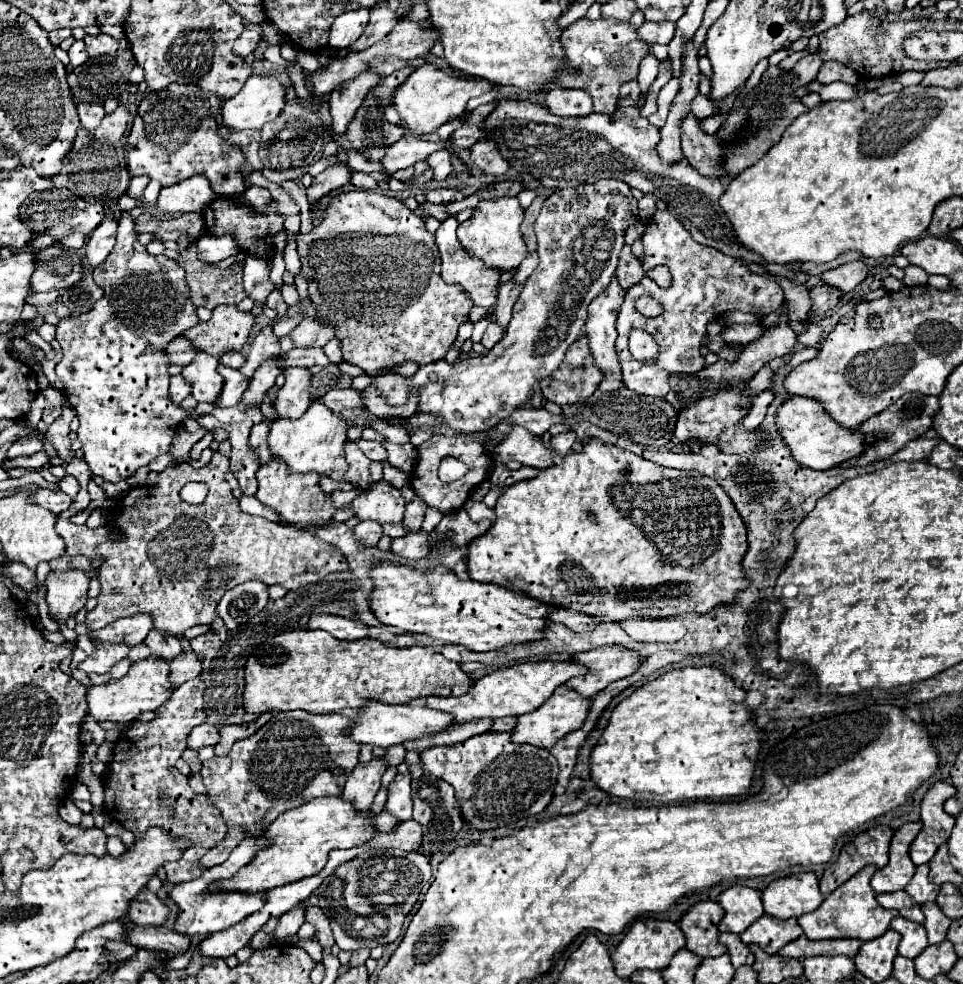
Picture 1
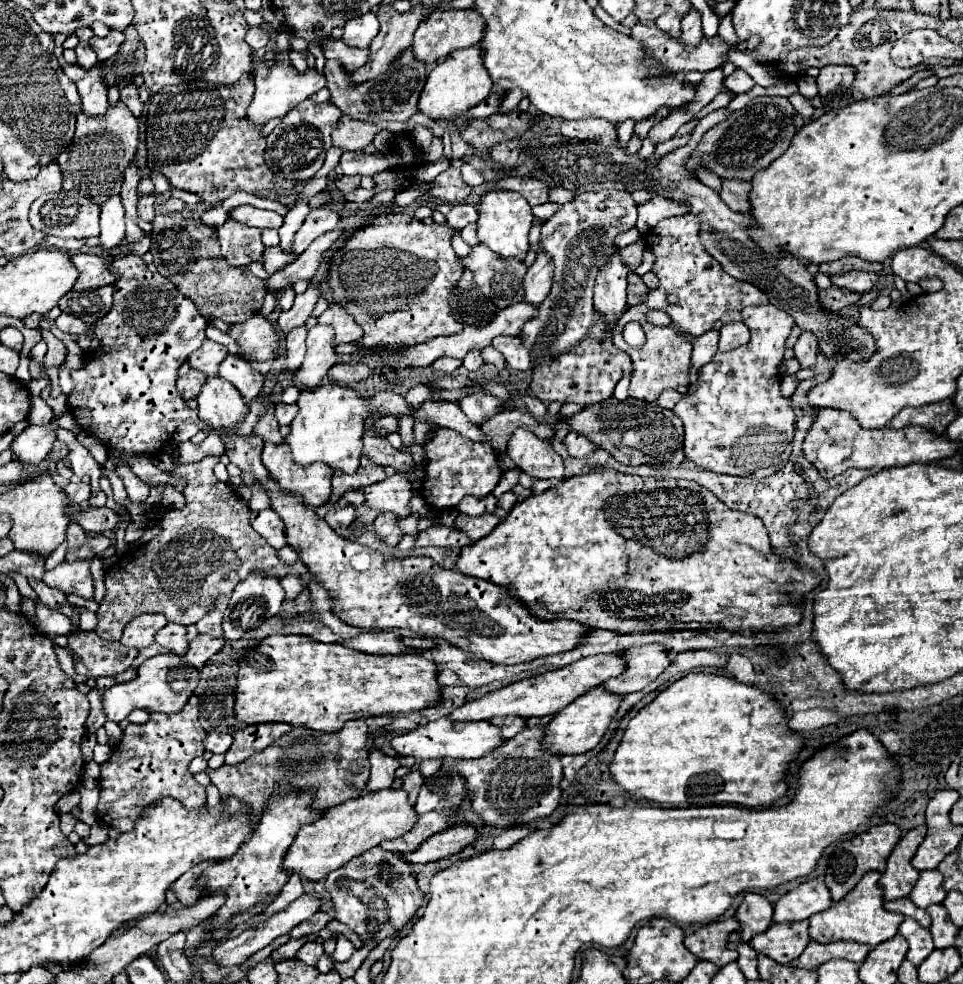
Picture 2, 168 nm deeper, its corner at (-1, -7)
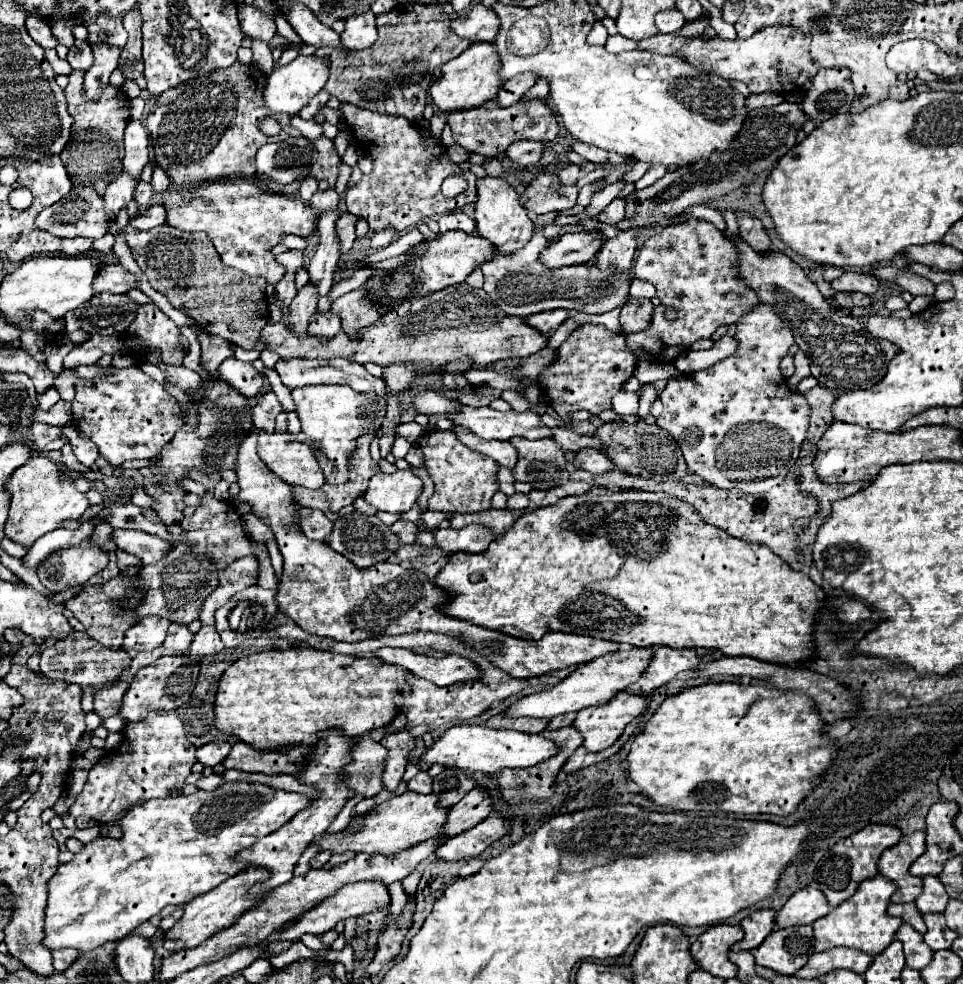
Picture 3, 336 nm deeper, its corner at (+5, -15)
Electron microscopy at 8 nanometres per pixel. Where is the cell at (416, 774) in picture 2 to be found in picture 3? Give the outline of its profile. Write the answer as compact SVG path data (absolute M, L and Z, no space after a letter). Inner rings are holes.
M418 772L410 782L408 790L416 790L420 794L430 794L432 792L432 778L426 772Z

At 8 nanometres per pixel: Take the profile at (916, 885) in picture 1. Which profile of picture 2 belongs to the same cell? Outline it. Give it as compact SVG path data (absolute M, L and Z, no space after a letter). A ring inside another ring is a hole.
M938 870L920 872L920 880L916 882L910 900L918 908L928 908L930 904L940 904L946 898L946 890L942 886L942 874Z

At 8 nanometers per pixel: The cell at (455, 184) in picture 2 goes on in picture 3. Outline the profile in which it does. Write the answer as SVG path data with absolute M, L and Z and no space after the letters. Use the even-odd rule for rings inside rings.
M342 104L340 110L344 112L344 120L350 126L352 134L356 136L356 140L362 142L366 152L374 158L372 172L368 176L362 176L362 180L358 184L354 184L352 188L348 188L348 192L346 192L348 212L354 214L354 216L366 216L372 230L392 226L400 232L404 228L418 226L428 216L440 216L440 214L458 210L464 204L470 204L470 202L476 200L476 184L474 184L472 174L464 174L468 178L468 188L462 194L458 194L454 198L446 198L440 192L442 180L449 175L460 173L462 170L450 161L448 154L440 146L440 142L434 142L431 136L420 136L420 126L418 124L410 124L408 120L402 120L402 116L382 116L382 114L364 110L364 108L356 108L352 104Z

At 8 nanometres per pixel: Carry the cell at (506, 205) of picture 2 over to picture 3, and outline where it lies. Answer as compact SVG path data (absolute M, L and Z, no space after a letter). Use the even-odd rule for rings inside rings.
M482 178L478 180L478 200L474 204L474 220L478 236L490 240L500 254L514 254L516 250L524 248L532 236L534 222L530 214L518 200L514 188L502 178Z

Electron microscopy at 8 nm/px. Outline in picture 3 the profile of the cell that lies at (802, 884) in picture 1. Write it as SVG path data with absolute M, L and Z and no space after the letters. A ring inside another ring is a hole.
M810 886L800 888L790 896L790 900L784 904L784 908L776 916L778 928L798 926L798 924L812 924L814 920L826 916L830 912L826 896Z

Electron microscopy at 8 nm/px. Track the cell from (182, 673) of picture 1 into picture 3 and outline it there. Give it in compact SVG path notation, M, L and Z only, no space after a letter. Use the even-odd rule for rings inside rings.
M200 628L200 632L194 636L192 644L190 644L190 658L200 660L206 656L216 656L218 652L222 652L224 644L216 632L216 628Z

